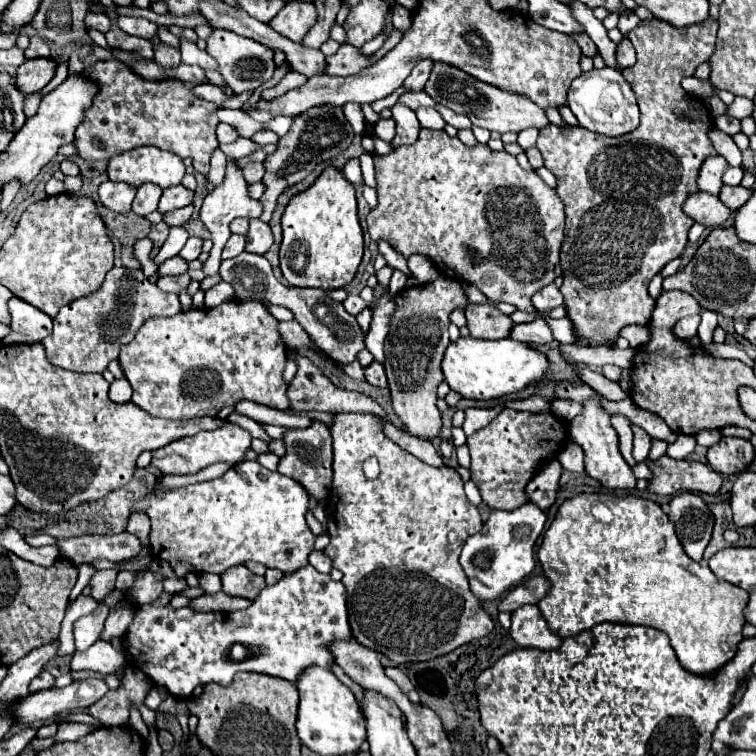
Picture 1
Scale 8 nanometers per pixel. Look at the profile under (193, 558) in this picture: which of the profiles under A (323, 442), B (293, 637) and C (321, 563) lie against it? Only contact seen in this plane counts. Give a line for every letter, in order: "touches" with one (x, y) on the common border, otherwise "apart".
A: touches (297, 481)
B: touches (296, 569)
C: touches (308, 555)

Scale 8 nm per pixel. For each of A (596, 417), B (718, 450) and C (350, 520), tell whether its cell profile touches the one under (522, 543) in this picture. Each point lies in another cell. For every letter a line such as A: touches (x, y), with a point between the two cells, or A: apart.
A: apart
B: apart
C: touches (462, 567)

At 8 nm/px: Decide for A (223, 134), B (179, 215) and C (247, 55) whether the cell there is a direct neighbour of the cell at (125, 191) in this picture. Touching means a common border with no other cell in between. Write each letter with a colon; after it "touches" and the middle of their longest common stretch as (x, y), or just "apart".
A: apart
B: apart
C: apart

